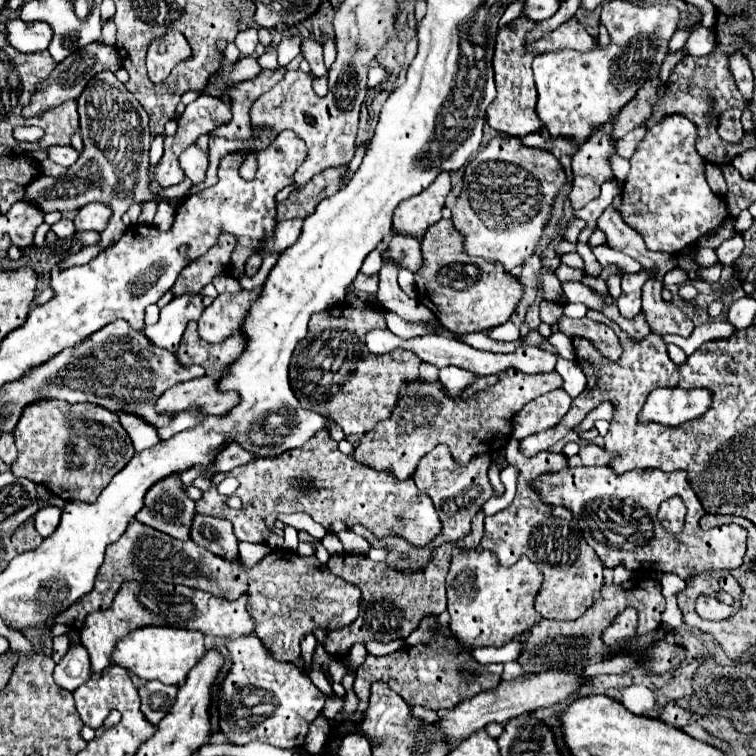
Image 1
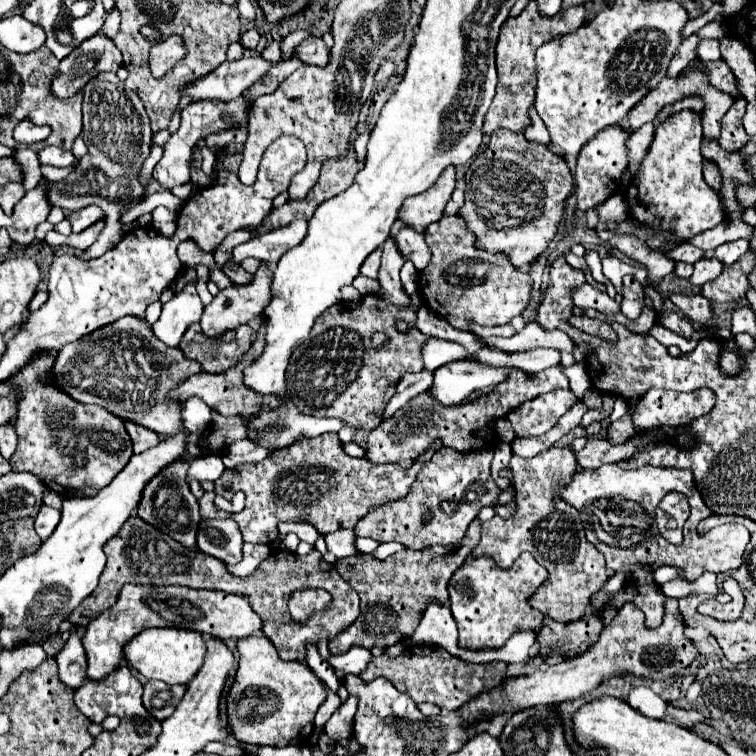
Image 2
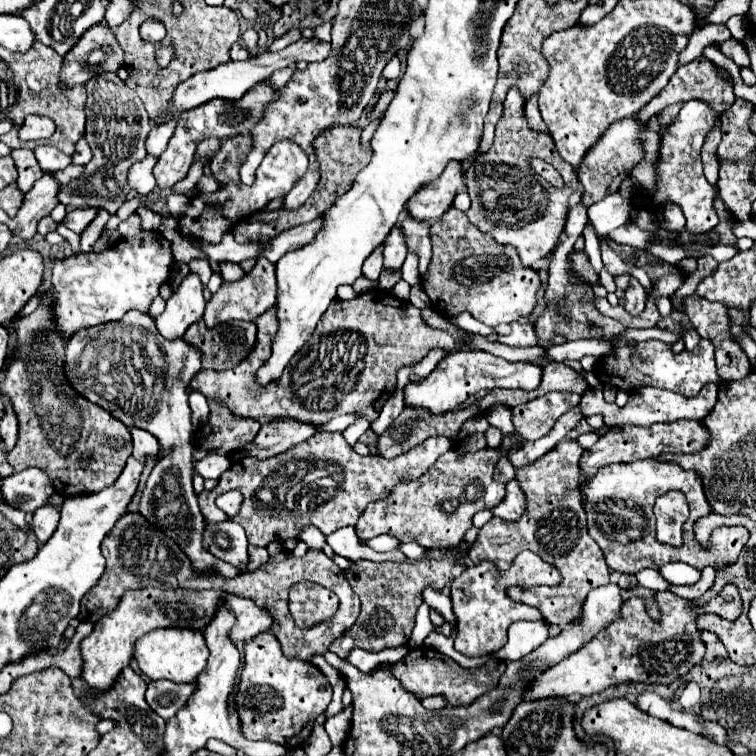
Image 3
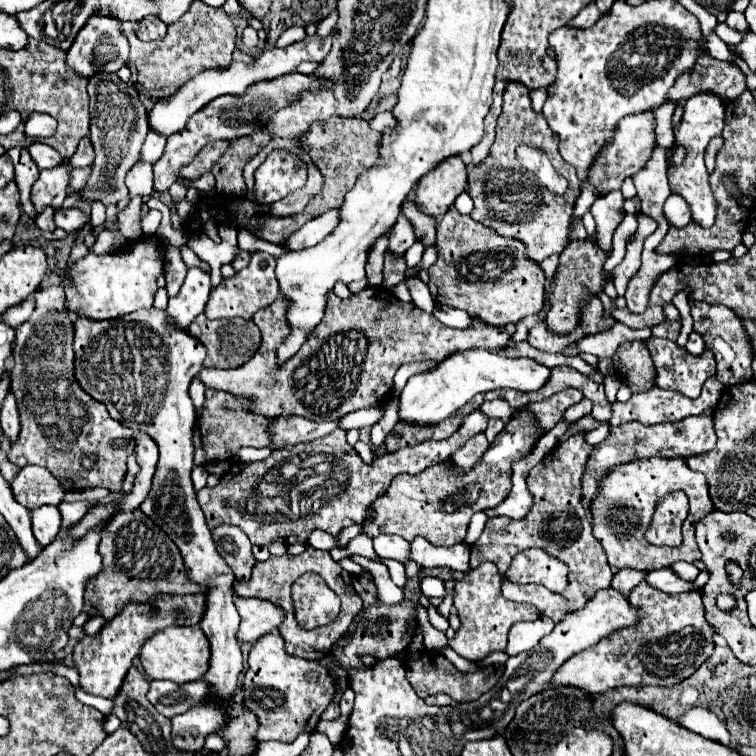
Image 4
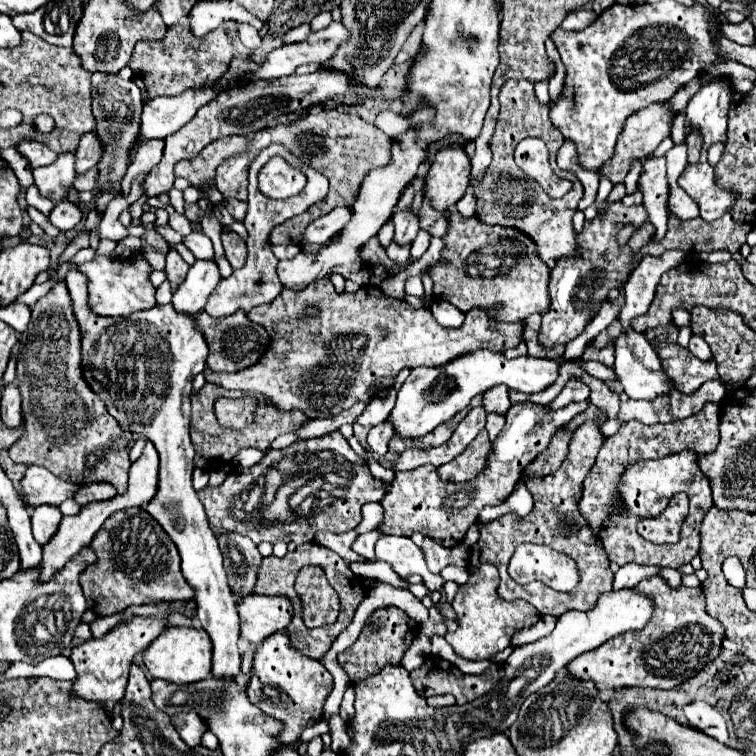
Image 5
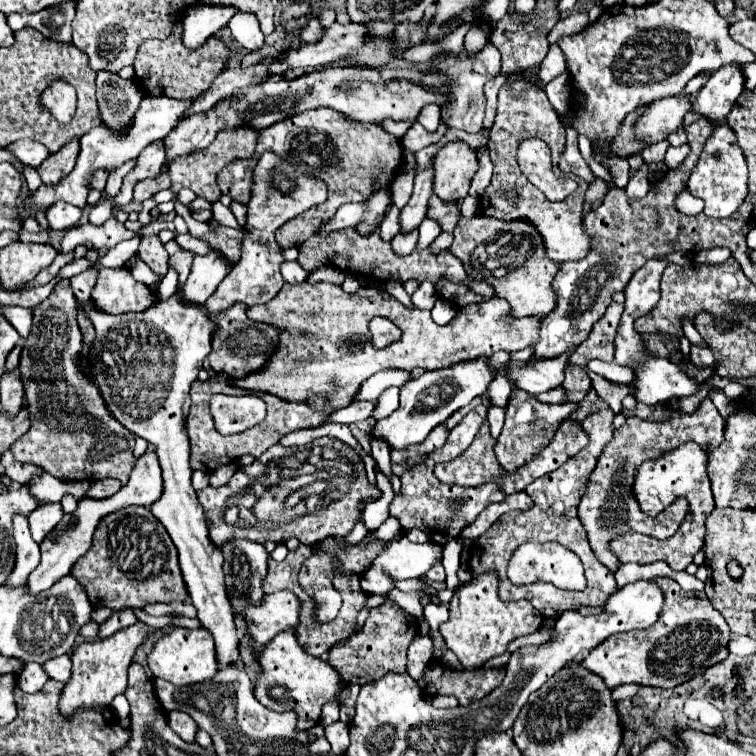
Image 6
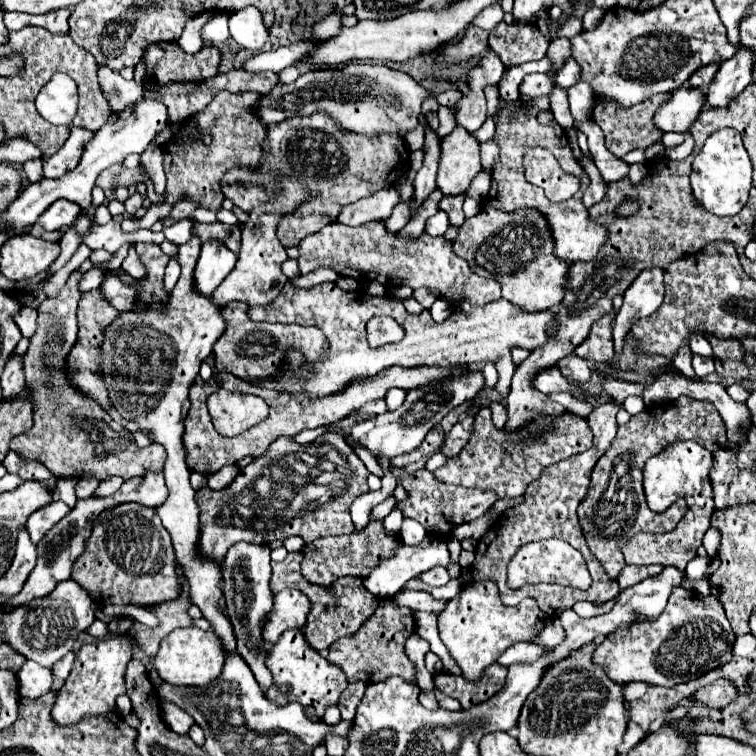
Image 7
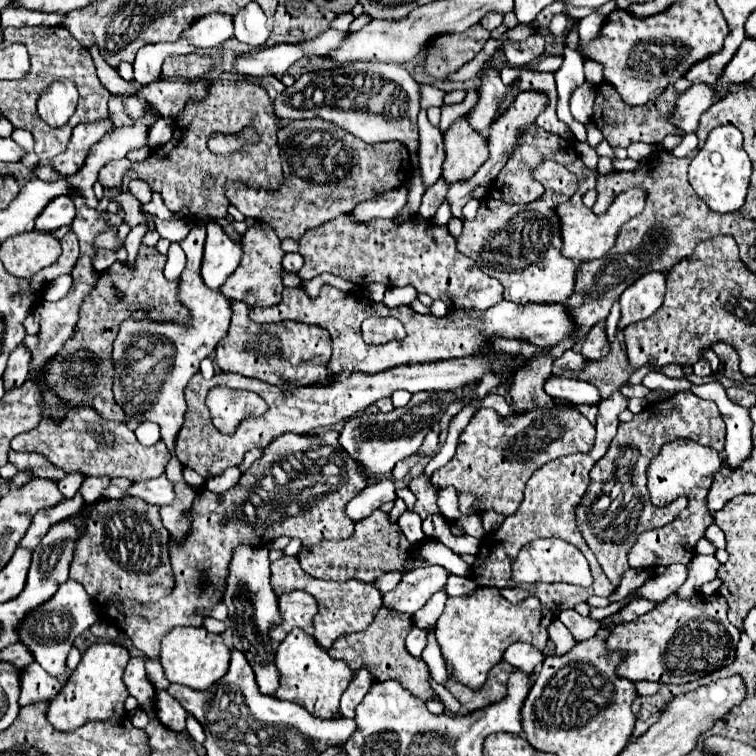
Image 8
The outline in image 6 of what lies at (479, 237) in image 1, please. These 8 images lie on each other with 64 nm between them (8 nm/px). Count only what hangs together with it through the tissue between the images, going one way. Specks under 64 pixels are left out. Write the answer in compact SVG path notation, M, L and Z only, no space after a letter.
M524 80L516 82L512 88L502 86L498 94L498 112L496 120L490 130L490 140L488 140L488 150L490 158L494 164L494 174L488 190L480 198L482 202L482 212L488 216L500 216L502 220L532 220L538 228L540 234L544 236L544 244L548 248L548 258L556 262L568 262L568 260L582 260L590 254L592 248L592 236L584 230L582 224L582 202L584 202L584 180L576 176L578 180L578 190L568 196L564 202L550 202L536 186L530 182L524 182L524 174L518 168L516 162L516 152L522 140L526 138L540 138L544 140L550 150L554 160L560 160L566 144L566 134L564 134L564 124L560 122L560 116L552 110L546 92L528 86Z

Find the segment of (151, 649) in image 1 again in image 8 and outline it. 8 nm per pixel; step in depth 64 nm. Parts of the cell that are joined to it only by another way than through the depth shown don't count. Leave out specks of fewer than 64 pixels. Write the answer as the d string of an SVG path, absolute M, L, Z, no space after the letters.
M180 626L180 628L174 628L168 636L164 636L160 664L164 666L166 678L170 682L184 684L194 690L208 690L228 672L230 648L224 644L220 634L208 632L206 628Z

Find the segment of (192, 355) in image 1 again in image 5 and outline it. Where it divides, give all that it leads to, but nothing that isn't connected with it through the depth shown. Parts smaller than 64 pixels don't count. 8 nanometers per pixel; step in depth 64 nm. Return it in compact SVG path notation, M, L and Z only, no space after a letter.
M200 312L196 316L196 326L204 332L206 340L208 340L208 368L214 372L240 372L246 370L250 366L254 366L262 356L266 346L270 344L270 336L268 332L260 326L248 320L248 316L244 312L234 312L230 316L224 318L212 318L206 312Z

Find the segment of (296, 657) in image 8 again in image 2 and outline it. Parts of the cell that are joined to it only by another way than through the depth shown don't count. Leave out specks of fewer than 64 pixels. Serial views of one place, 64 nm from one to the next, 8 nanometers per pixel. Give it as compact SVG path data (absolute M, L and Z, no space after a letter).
M248 636L238 642L240 664L236 680L228 694L228 724L236 738L242 742L268 744L268 746L308 746L314 730L314 714L326 702L326 684L304 664L304 662L286 662L278 658L274 644L264 636Z

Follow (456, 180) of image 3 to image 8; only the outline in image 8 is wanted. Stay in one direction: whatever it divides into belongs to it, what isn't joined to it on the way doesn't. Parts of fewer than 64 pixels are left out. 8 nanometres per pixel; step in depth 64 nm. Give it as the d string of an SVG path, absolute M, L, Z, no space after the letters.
M460 116L446 132L444 132L444 170L442 176L446 182L468 180L474 176L488 160L488 138L480 136L468 122L468 116Z

